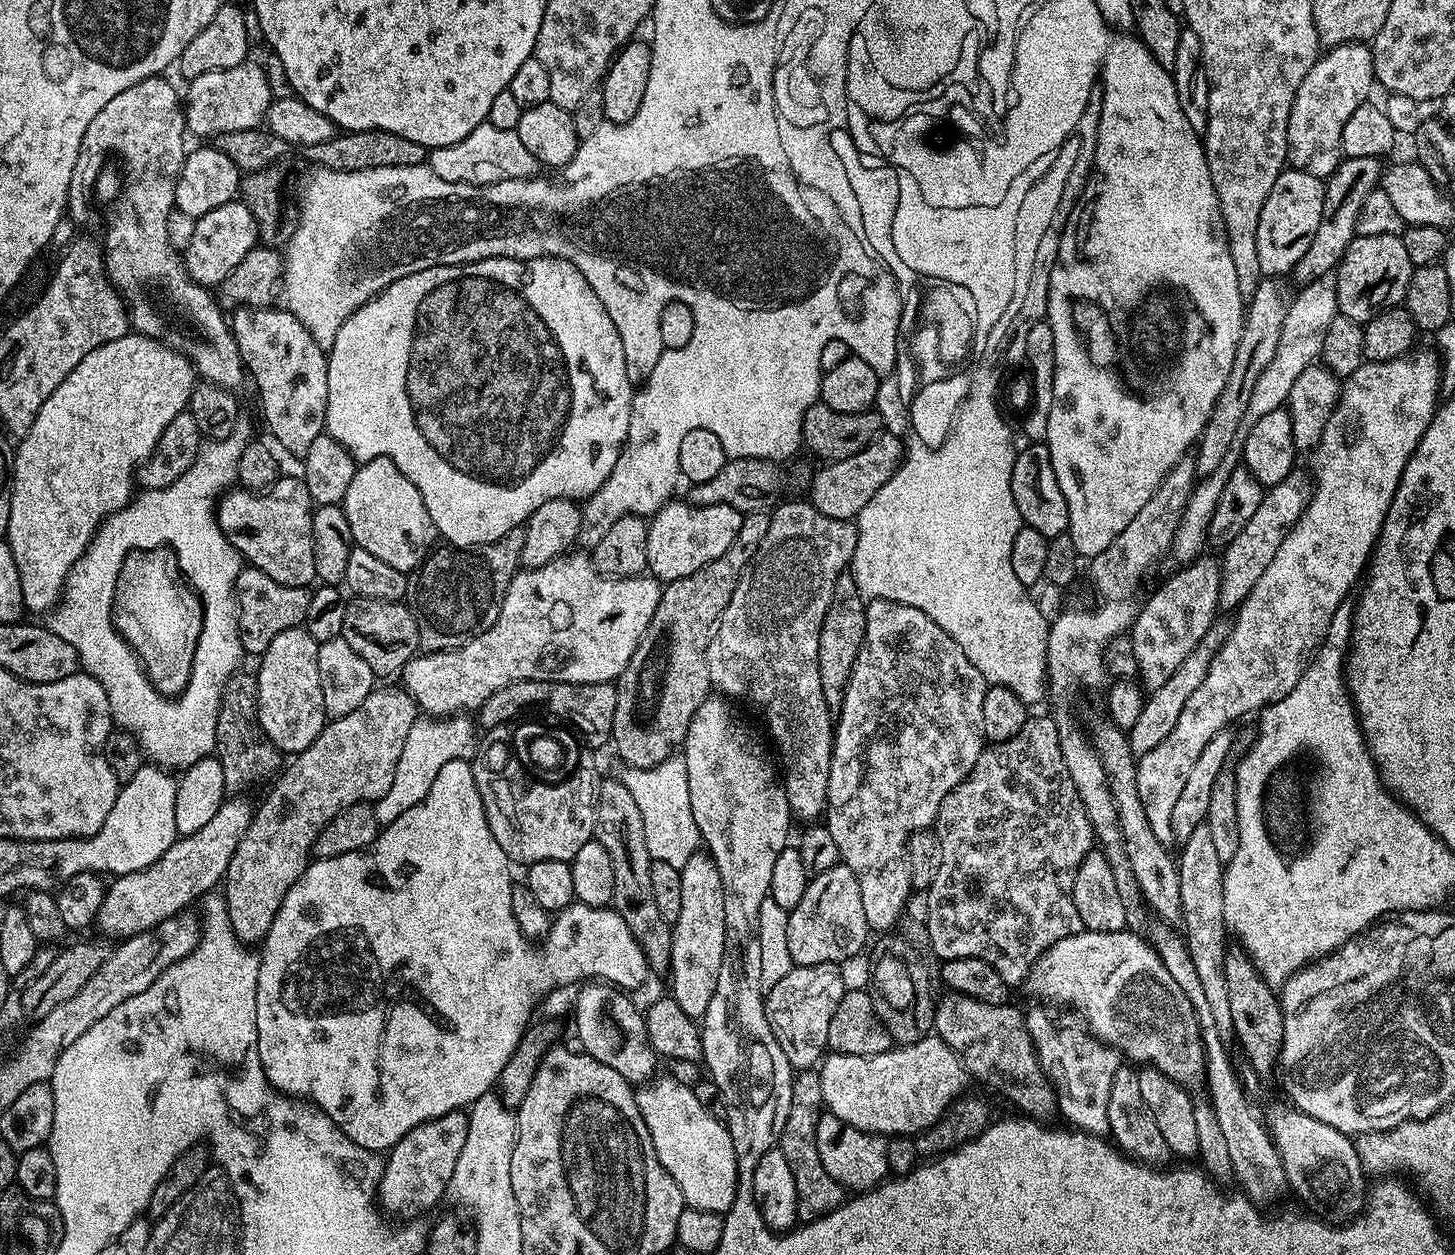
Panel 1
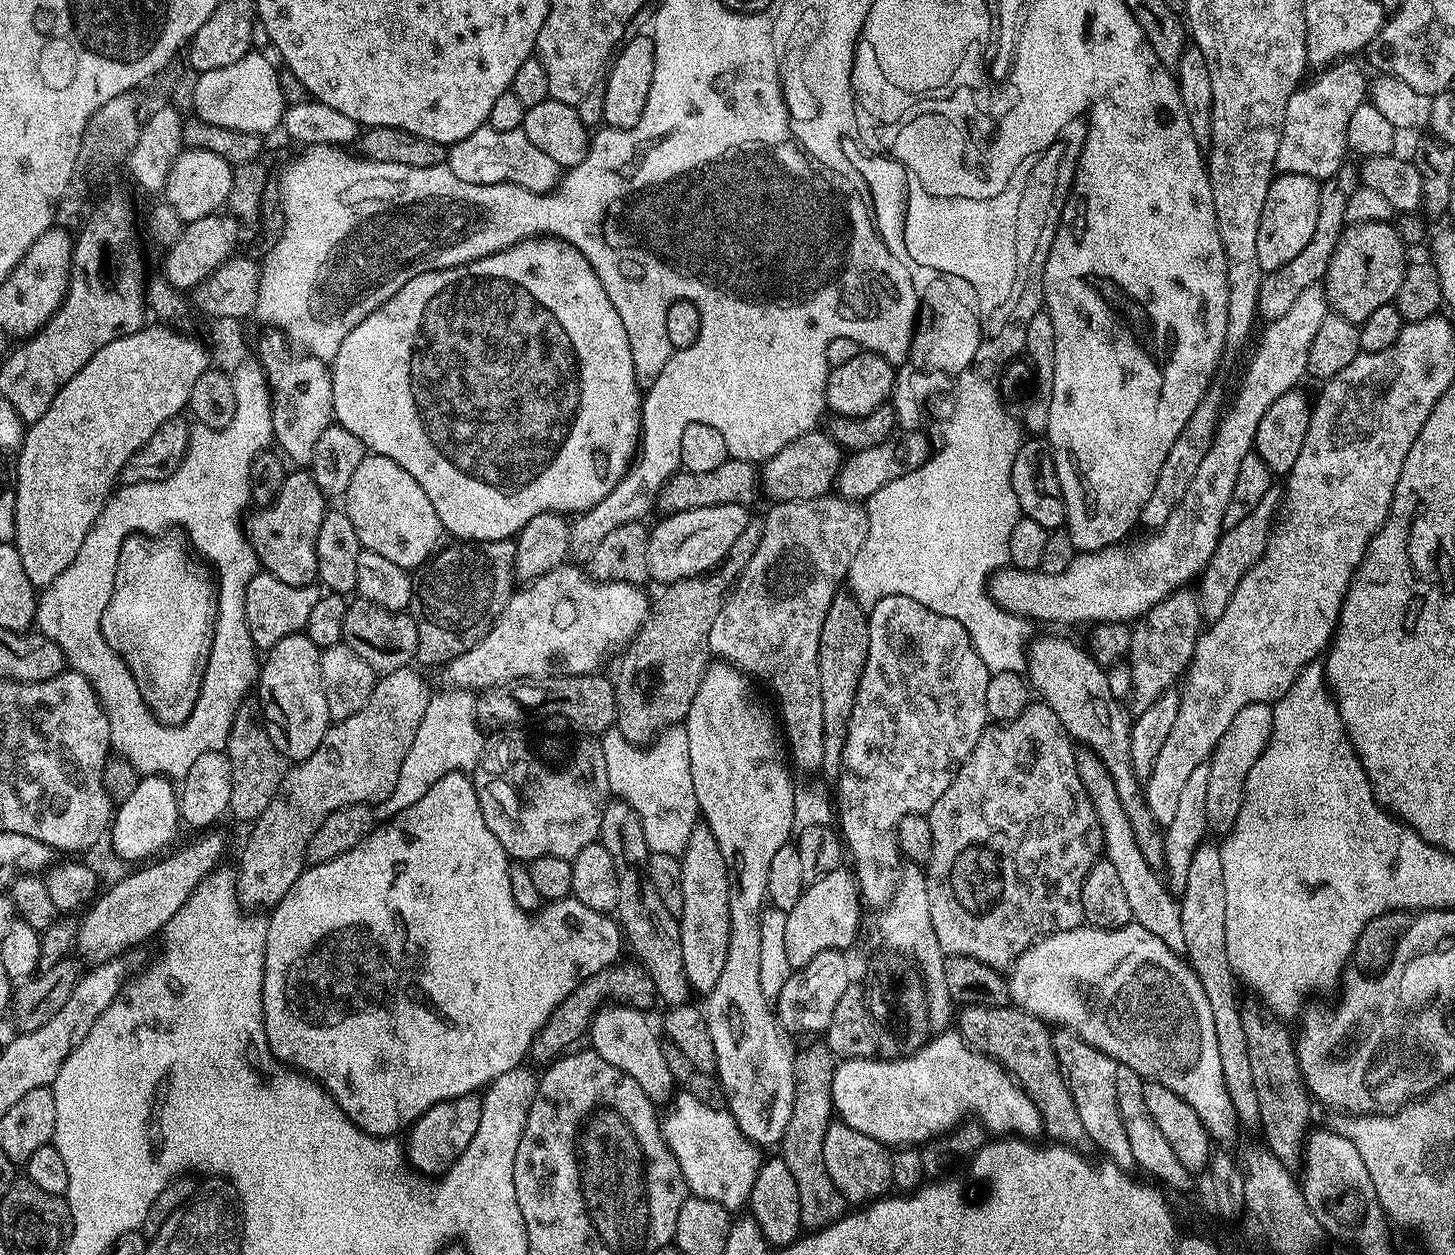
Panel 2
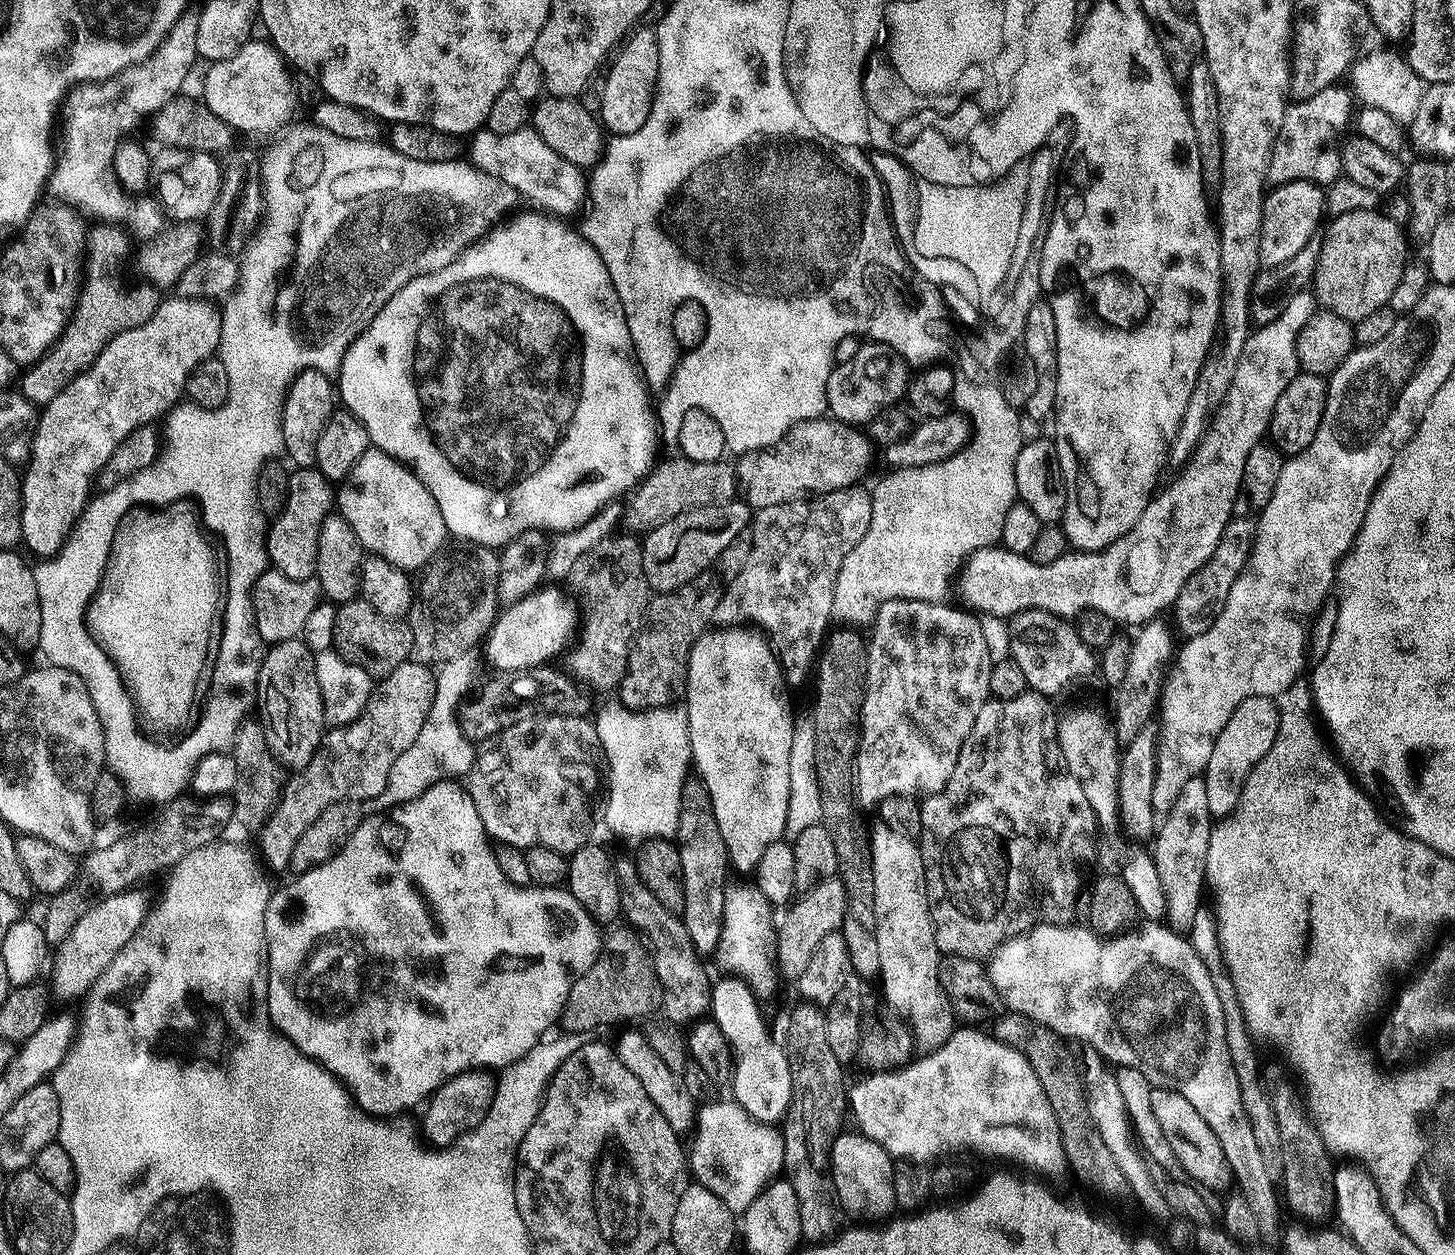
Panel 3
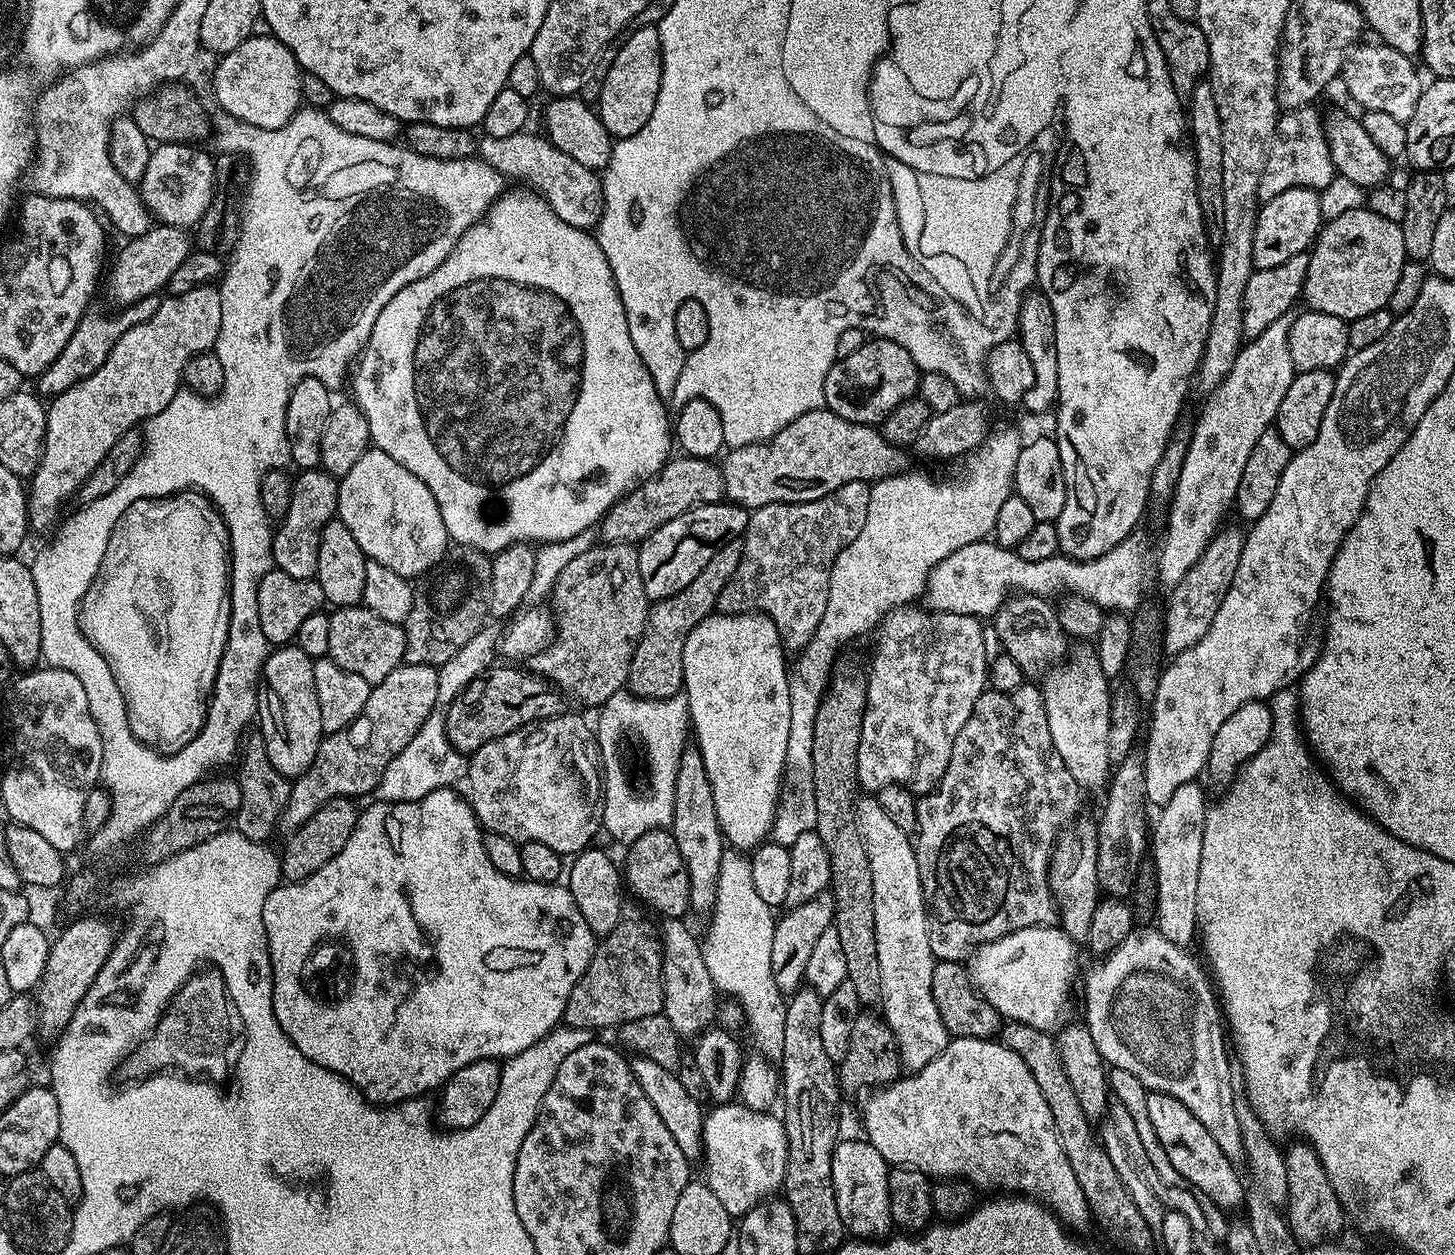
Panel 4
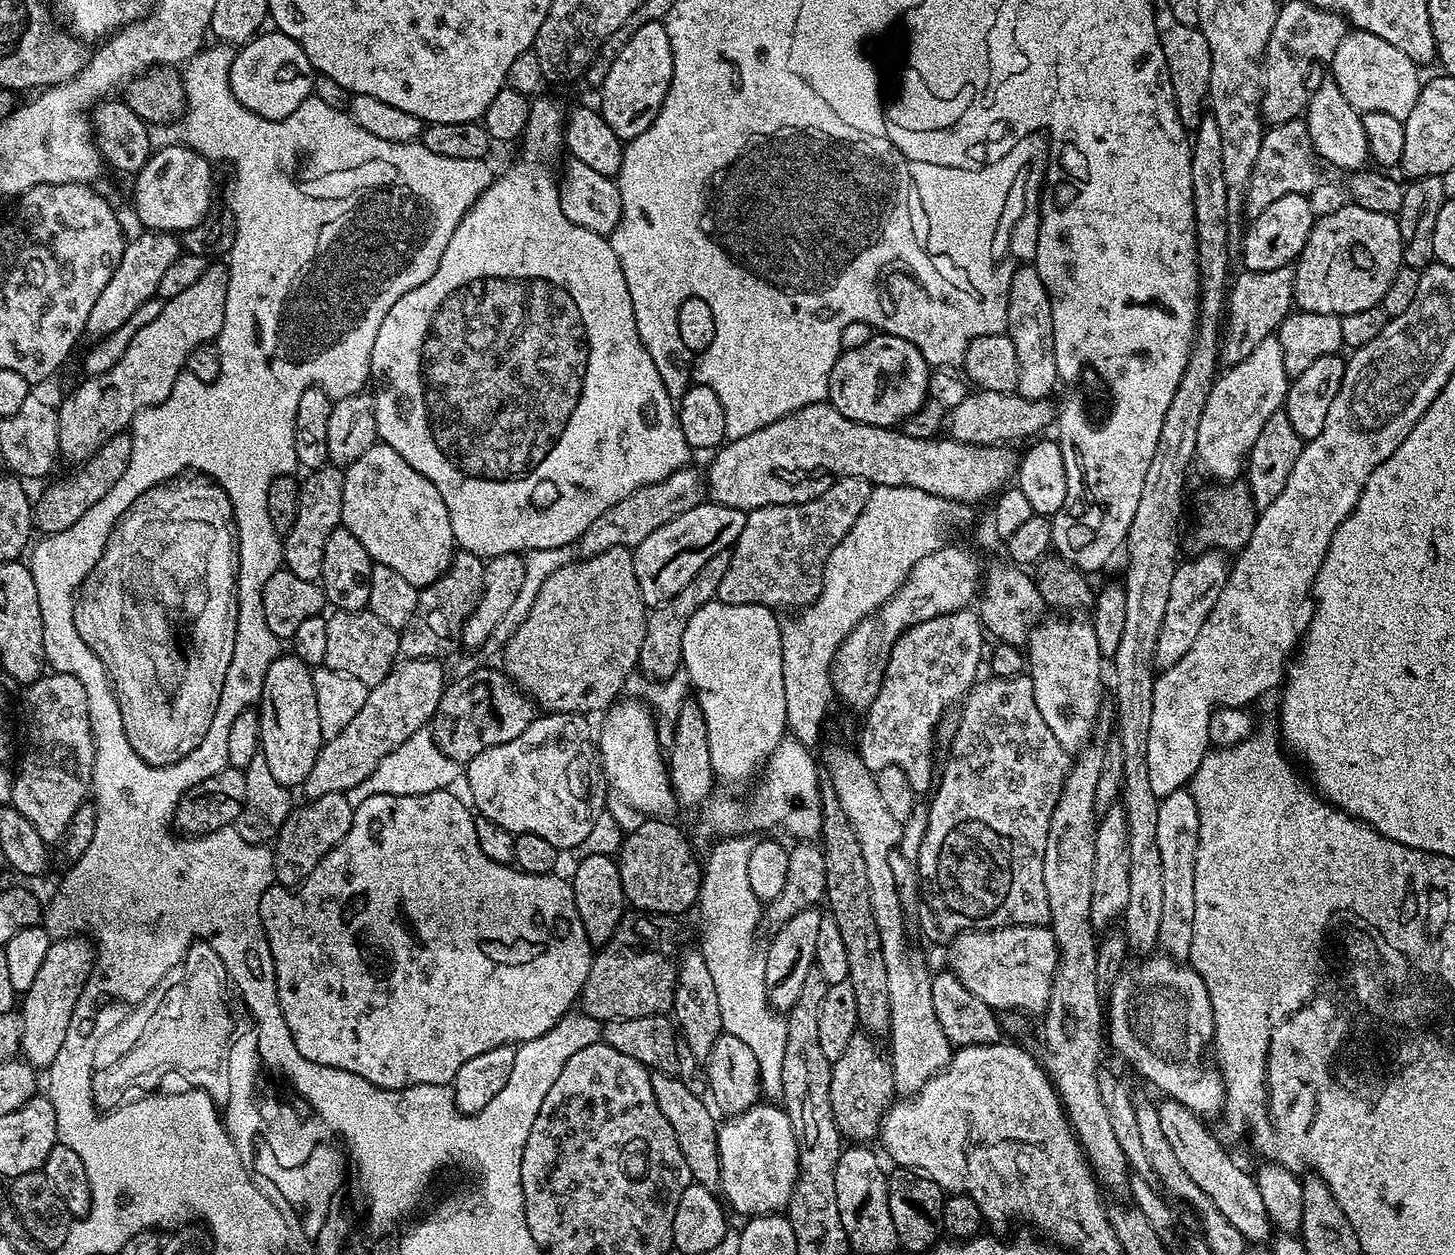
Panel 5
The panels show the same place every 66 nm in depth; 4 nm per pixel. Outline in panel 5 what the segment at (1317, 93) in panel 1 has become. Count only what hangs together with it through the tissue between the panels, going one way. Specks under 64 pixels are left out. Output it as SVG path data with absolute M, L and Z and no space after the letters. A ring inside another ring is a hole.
M1297 118L1290 122L1273 124L1262 138L1262 150L1258 150L1258 162L1254 162L1254 170L1250 174L1248 188L1244 192L1244 215L1251 218L1262 214L1266 206L1278 202L1278 198L1286 198L1286 194L1307 194L1320 183L1322 173L1316 169L1318 157L1312 145L1308 121Z

